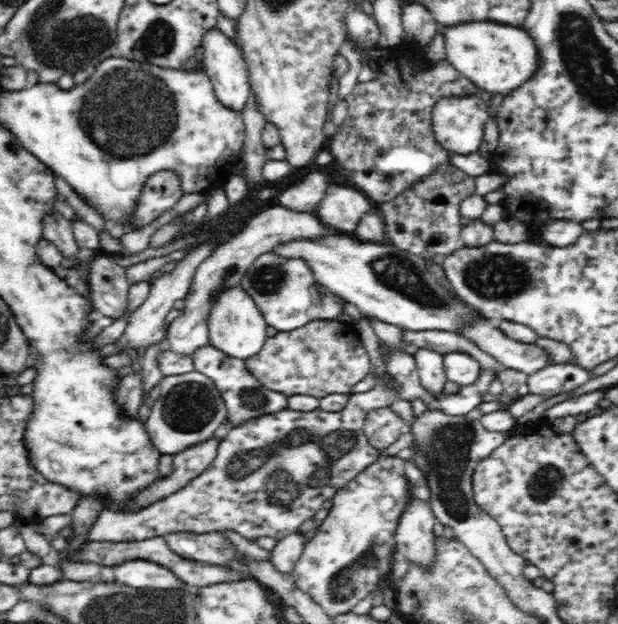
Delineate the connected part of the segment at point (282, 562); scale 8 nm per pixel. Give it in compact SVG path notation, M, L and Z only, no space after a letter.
M300 531L282 537L271 551L270 562L273 568L280 573L291 573L296 566L296 562L300 560L306 544L304 534Z

